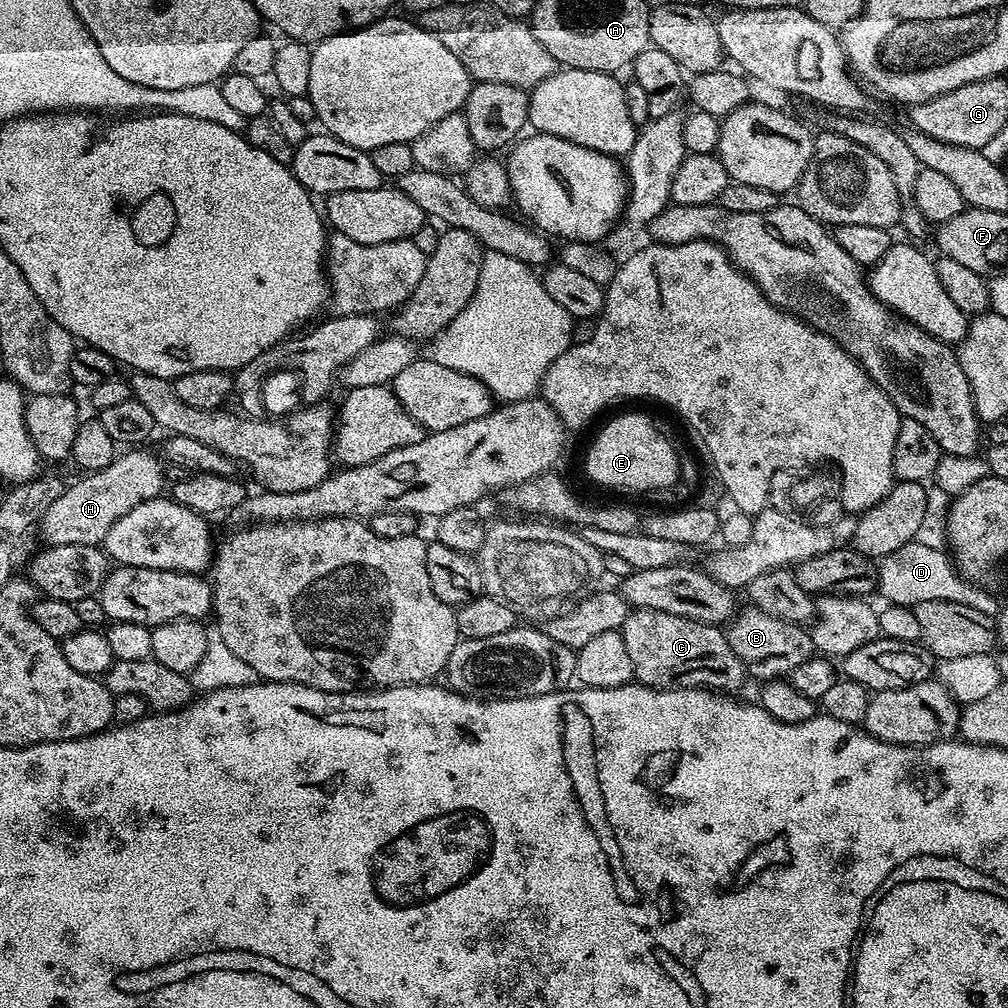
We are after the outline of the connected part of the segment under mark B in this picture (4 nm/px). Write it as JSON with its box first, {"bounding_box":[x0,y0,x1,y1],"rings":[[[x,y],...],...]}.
{"bounding_box":[726,606,814,680],"rings":[[[755,606],[741,607],[732,617],[726,628],[726,635],[730,644],[730,650],[738,654],[738,658],[746,666],[750,666],[750,672],[756,676],[762,676],[764,680],[774,680],[787,677],[794,670],[794,666],[801,665],[814,655],[812,646],[812,633],[807,627],[799,624],[791,624],[782,618],[774,618],[770,614],[763,612],[761,608]]]}

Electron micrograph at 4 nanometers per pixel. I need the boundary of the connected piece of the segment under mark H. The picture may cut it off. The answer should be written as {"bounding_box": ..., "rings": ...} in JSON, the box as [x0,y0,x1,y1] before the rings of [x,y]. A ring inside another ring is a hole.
{"bounding_box":[38,446,164,545],"rings":[[[140,446],[131,450],[121,451],[106,466],[97,472],[89,472],[81,475],[81,480],[71,481],[67,485],[65,493],[54,502],[50,502],[50,510],[38,521],[38,529],[52,544],[96,544],[103,545],[106,534],[122,514],[130,514],[134,506],[138,506],[147,500],[155,500],[161,495],[164,488],[164,469],[161,457],[155,451],[143,452],[145,449]]]}

